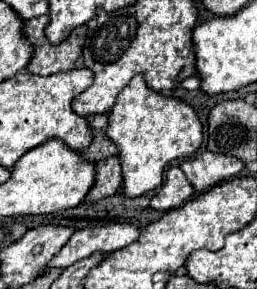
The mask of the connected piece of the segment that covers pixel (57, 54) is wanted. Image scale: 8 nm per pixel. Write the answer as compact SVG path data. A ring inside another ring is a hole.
M41 16L41 18L31 18L25 24L25 34L35 46L33 60L29 62L27 68L29 72L41 76L73 70L83 54L83 42L89 34L87 26L79 26L69 34L69 40L55 46L45 36L45 26L49 24L49 20L51 20L49 16Z

